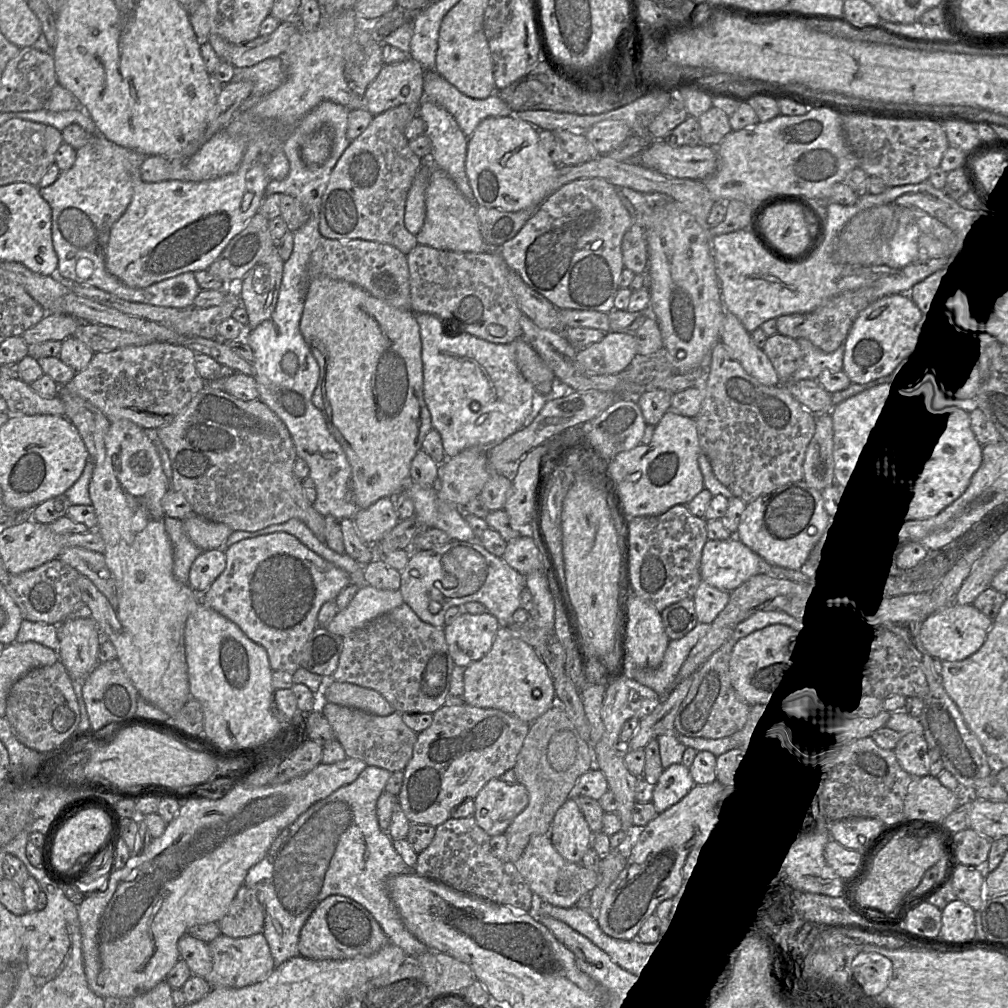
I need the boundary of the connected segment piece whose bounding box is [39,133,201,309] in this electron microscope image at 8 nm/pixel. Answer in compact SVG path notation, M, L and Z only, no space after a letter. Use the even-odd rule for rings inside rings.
M99 133L92 134L89 142L76 150L74 165L69 170L61 172L53 184L39 188L41 196L49 203L52 210L52 241L58 257L56 274L66 283L94 286L131 302L177 309L194 308L194 299L201 288L193 272L181 273L146 288L132 288L113 276L106 268L106 248L111 227L127 210L136 185L143 182L140 169L146 158L145 154L121 147Z

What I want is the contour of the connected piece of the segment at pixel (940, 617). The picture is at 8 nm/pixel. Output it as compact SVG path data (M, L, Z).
M948 605L930 615L920 626L918 636L924 650L942 662L962 661L984 644L992 621L973 605Z

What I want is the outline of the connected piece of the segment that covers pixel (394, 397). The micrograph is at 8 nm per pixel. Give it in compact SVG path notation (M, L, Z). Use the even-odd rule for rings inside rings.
M317 277L308 281L304 309L300 319L300 332L309 345L319 366L319 379L312 396L313 404L321 410L327 427L344 450L351 467L355 501L358 509L365 509L382 497L394 498L403 491L410 478L410 465L416 453L422 448L426 434L432 429L431 414L423 394L423 362L419 325L412 310L399 309L378 299L362 288L343 280Z

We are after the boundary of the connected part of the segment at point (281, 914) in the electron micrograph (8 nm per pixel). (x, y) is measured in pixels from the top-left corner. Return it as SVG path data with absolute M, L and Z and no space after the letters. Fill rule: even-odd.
M367 765L355 781L342 786L327 798L314 803L273 841L265 857L251 867L244 886L255 891L265 911L262 934L265 936L275 967L298 956L300 931L317 905L330 895L342 895L367 909L381 926L389 941L400 947L408 958L414 958L429 948L411 934L388 892L388 881L397 875L413 872L397 853L393 840L381 830L376 813L379 796L392 773L384 768Z

